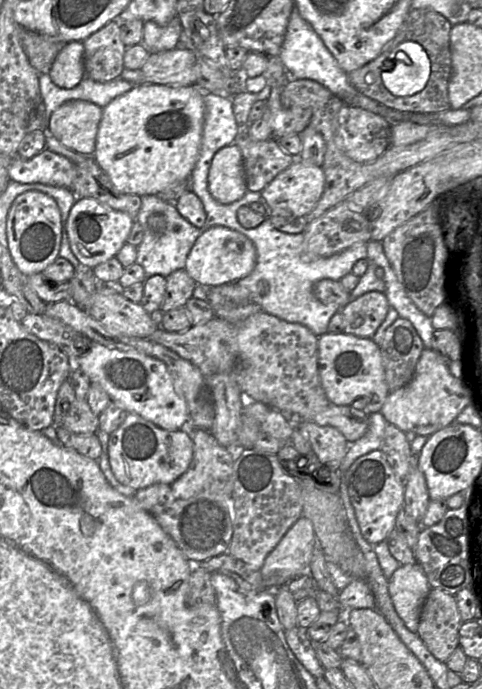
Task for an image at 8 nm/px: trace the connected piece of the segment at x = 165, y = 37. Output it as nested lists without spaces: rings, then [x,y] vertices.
[[[178,16],[166,25],[158,25],[150,20],[144,22],[142,43],[151,53],[172,50],[179,46],[182,31],[183,28]]]

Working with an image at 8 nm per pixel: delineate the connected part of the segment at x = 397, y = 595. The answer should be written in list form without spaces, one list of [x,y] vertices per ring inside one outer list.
[[[401,565],[388,579],[388,592],[398,616],[407,629],[417,633],[423,604],[431,590],[421,566]]]

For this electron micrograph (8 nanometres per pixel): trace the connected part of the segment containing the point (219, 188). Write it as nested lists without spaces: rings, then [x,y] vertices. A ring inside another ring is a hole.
[[[237,144],[227,145],[214,155],[208,174],[208,189],[222,204],[235,202],[247,192],[242,152]]]

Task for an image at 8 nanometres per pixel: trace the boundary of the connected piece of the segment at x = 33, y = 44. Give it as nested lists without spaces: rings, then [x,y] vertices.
[[[21,26],[19,41],[29,63],[39,74],[49,73],[56,56],[69,43]]]

